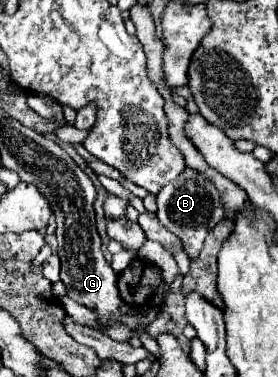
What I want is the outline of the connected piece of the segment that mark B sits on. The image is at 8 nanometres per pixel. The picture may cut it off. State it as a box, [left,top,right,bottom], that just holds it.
[156,168,224,260]

